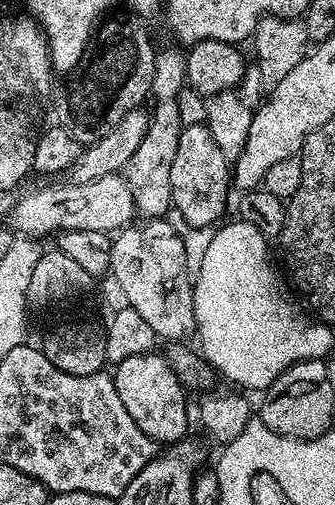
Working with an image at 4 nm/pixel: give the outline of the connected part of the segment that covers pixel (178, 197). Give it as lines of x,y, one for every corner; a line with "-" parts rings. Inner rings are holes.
204,124
183,126
180,140
176,143
176,157
172,159
170,201
173,209
178,210
188,224
210,228
225,212
230,194
232,195
232,166
224,152
220,152
216,140
212,140
212,132

